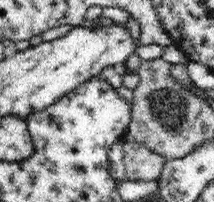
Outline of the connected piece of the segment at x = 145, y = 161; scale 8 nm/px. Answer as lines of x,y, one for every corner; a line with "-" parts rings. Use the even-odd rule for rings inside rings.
128,139
123,144
123,163
127,181
157,181
166,161
165,157
134,140

